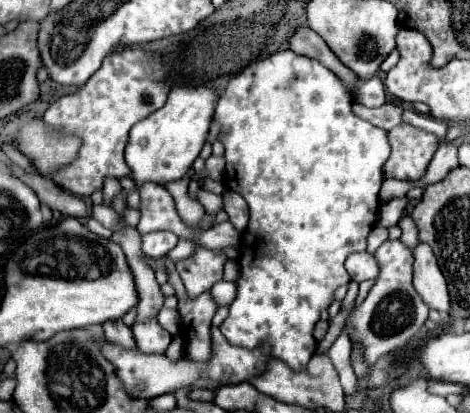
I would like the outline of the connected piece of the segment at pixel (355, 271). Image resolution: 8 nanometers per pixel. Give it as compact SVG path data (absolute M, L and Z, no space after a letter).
M358 252L350 254L346 260L346 270L354 282L364 282L364 280L374 280L378 278L378 264L376 258L368 252Z

